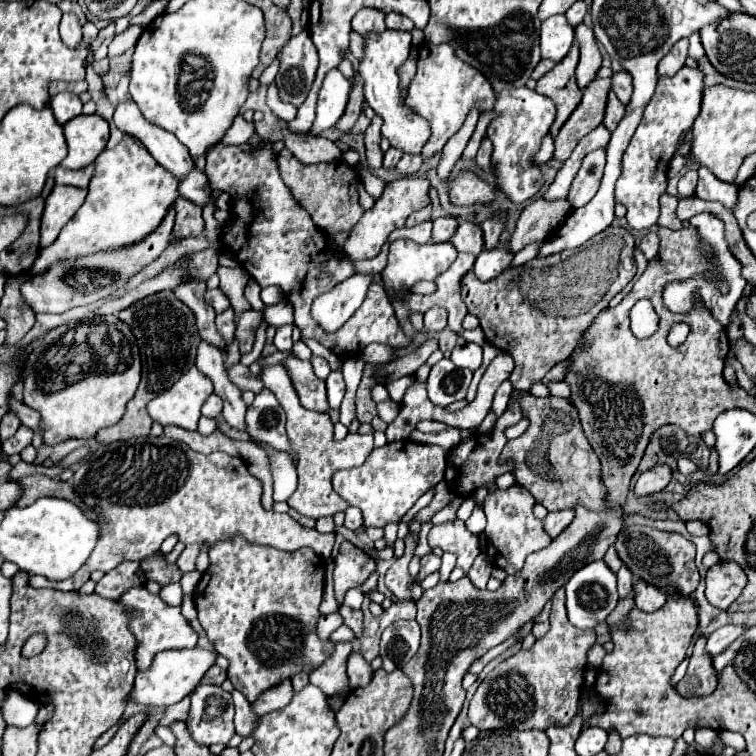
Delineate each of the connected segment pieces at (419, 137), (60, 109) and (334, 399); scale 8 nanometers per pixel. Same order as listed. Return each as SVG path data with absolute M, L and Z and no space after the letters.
M385 30L383 34L369 34L365 36L365 56L363 62L359 64L359 74L363 76L365 82L365 102L375 110L377 116L383 118L381 134L391 142L393 148L399 148L409 154L419 154L425 146L425 140L429 140L429 122L421 118L417 112L413 112L407 104L405 98L401 96L399 90L399 76L397 76L397 66L401 66L411 48L411 32L401 32L401 30Z
M61 92L61 94L57 94L55 98L51 98L49 106L51 106L51 110L53 110L53 114L55 114L55 118L57 118L57 122L59 122L61 126L63 126L65 122L69 122L71 118L79 116L79 114L81 114L81 108L83 108L79 96L75 96L75 94L71 94L71 92Z
M341 370L331 372L325 383L328 403L331 404L331 408L340 408L345 393L345 382Z

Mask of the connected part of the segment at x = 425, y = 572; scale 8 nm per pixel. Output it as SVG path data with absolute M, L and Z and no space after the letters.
M427 554L421 558L421 570L417 574L417 582L423 582L425 576L429 576L431 572L437 572L441 566L441 558L435 554Z

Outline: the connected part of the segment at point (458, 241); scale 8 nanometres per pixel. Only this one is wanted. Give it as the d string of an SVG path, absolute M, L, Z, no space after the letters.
M461 222L457 226L457 232L449 240L459 252L473 252L479 254L483 250L483 232L473 222Z

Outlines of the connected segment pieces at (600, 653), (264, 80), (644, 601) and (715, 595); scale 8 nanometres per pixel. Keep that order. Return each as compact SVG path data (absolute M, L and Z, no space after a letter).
M595 644L595 646L589 650L589 654L587 654L587 666L589 666L589 668L597 668L597 666L601 664L601 660L603 660L605 654L607 654L607 652L603 650L603 646Z
M275 59L264 71L261 77L259 78L260 85L268 85L274 81L278 71L279 71L280 62L278 59Z
M635 580L633 582L633 600L635 600L635 606L643 612L655 612L659 610L665 600L667 600L667 594L663 594L659 588L643 582L643 580Z
M717 562L707 570L705 582L705 598L715 608L725 610L731 602L737 600L747 584L747 578L745 574L741 574L741 568L735 562Z

